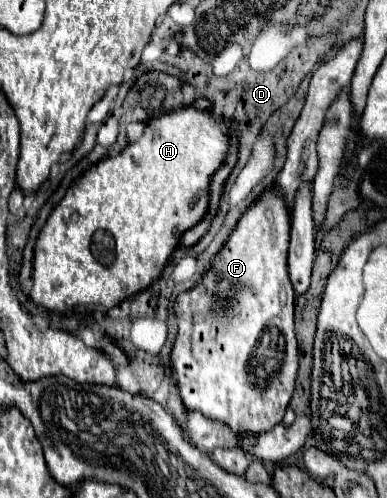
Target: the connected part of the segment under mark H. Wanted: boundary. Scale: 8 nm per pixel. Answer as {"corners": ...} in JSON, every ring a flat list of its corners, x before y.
{"corners":[[190,104,190,106,178,108,178,110,170,112,170,114,158,116,156,120,150,120,146,124,142,136,136,142,128,144,118,156,104,158,104,160,100,160,98,164,88,169,80,177,80,180,68,188,66,196,60,200,60,204,48,216,40,236,36,240,36,248,34,248,34,272,32,272,34,286,32,286,32,292,30,292,32,300,38,306,44,306,44,308,48,308,52,312,88,314,88,316,92,316,98,310,100,312,108,312,110,308,118,306,122,300,126,300,126,298,138,294,140,290,148,288,162,274,166,262,170,260,170,254,178,248,182,234,186,230,194,228,202,220,202,216,206,214,208,202,210,202,210,178,224,164,228,148,230,148,230,124,224,122,224,120,216,120,208,108,196,108,194,104]]}

